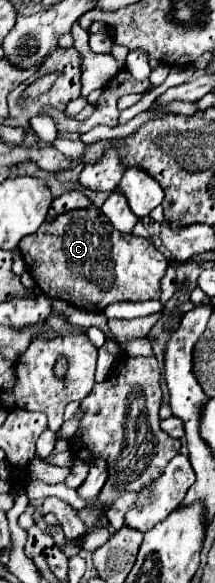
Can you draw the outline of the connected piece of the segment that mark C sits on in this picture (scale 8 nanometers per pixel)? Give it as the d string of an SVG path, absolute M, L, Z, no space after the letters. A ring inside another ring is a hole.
M94 207L62 213L60 217L56 217L56 221L44 223L34 237L24 237L18 247L32 279L46 297L62 299L74 307L88 311L102 311L106 305L116 301L160 299L160 281L168 267L168 259L150 243L150 239L114 229L110 219Z

